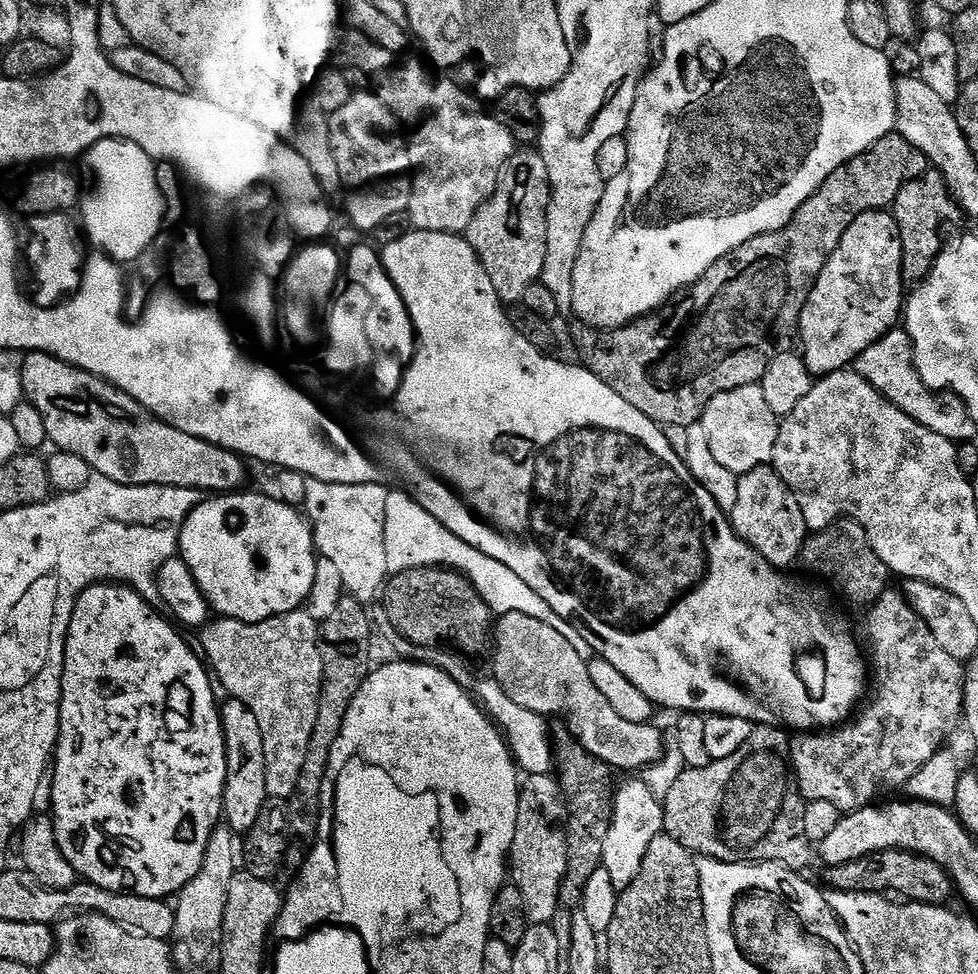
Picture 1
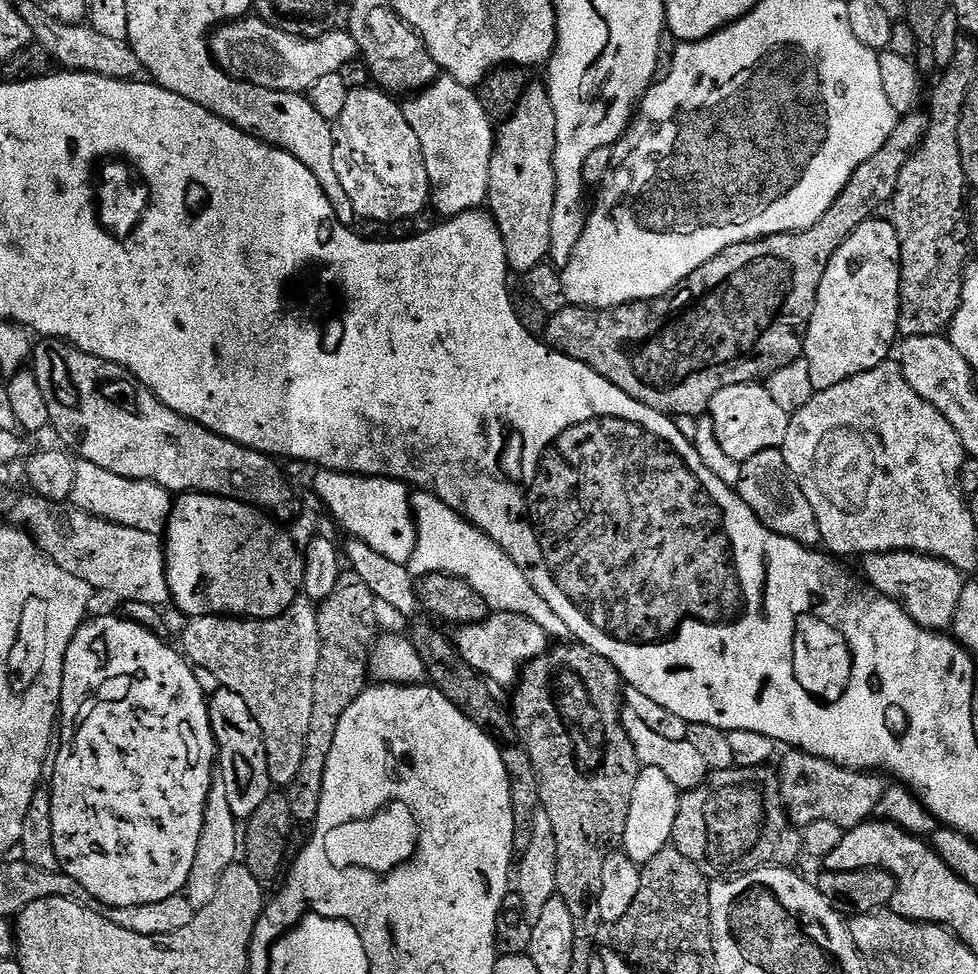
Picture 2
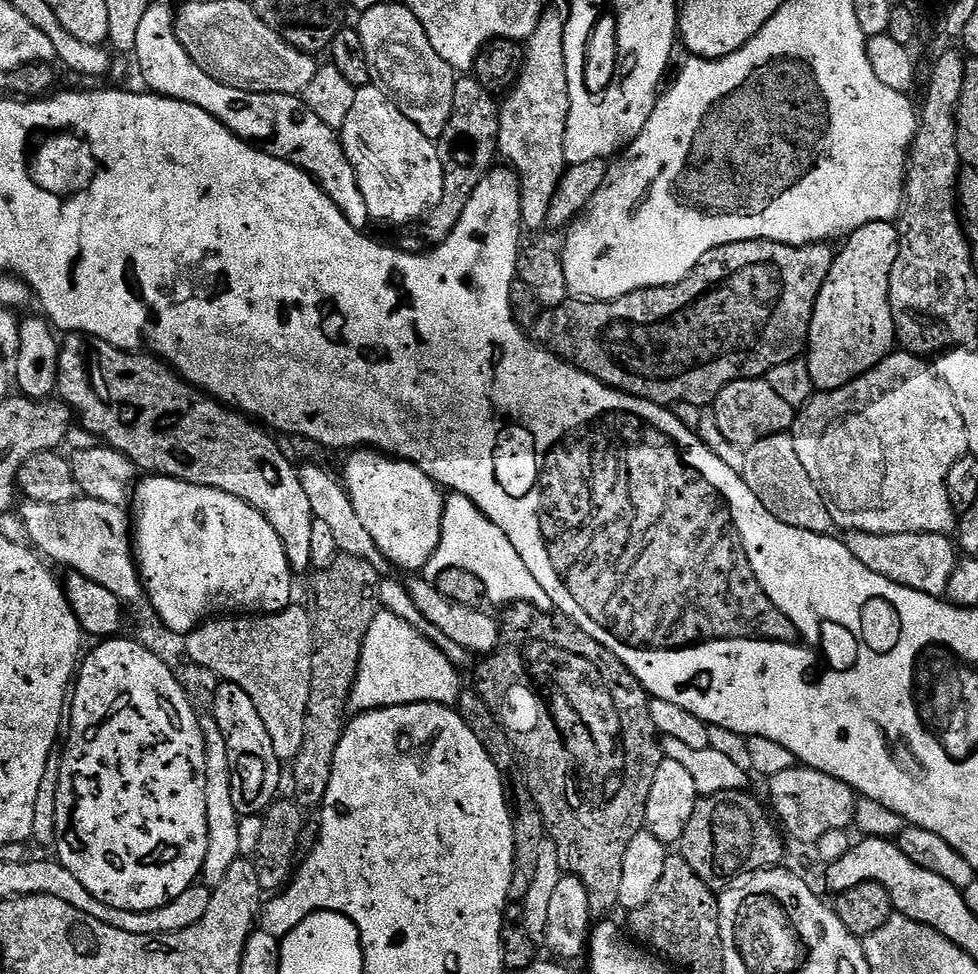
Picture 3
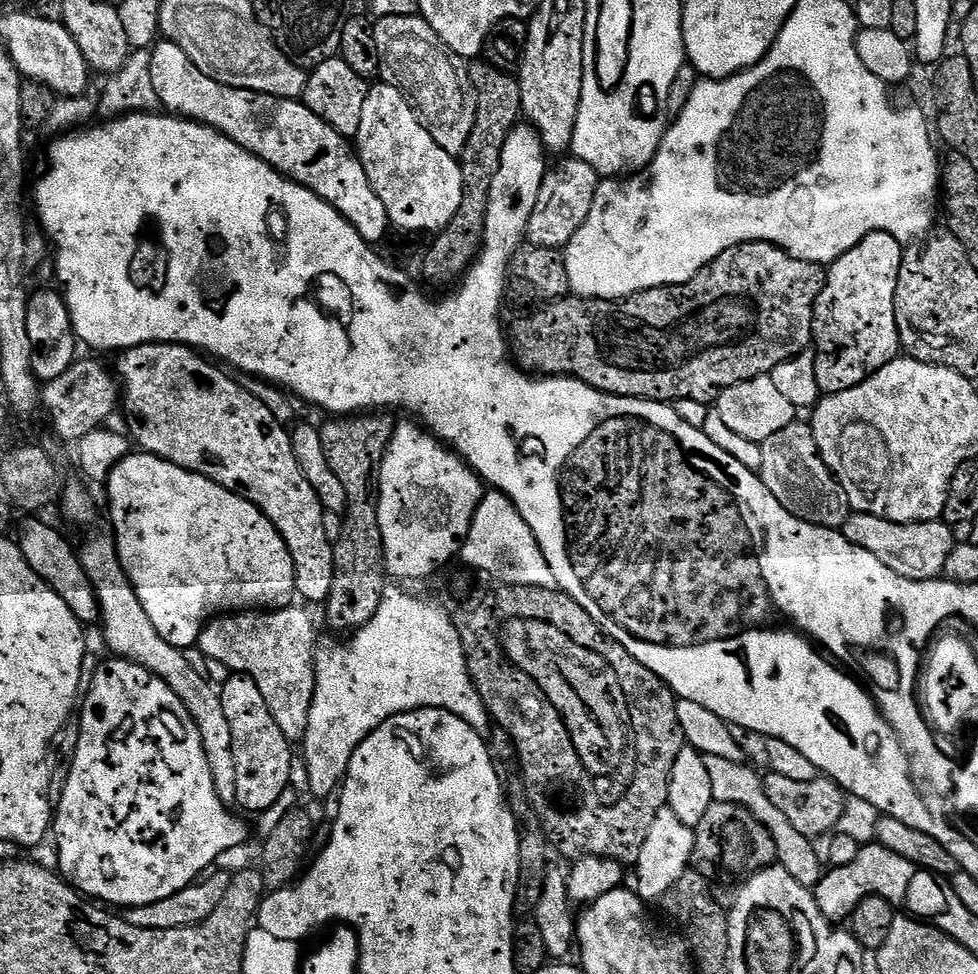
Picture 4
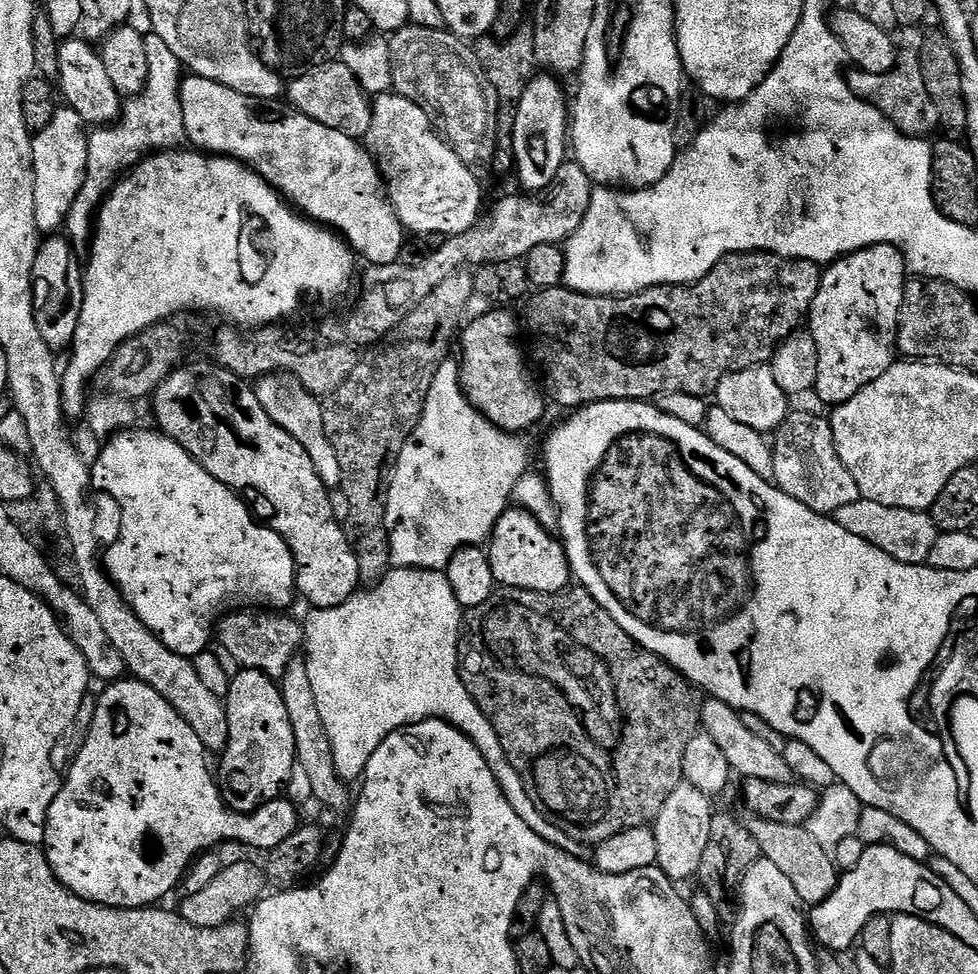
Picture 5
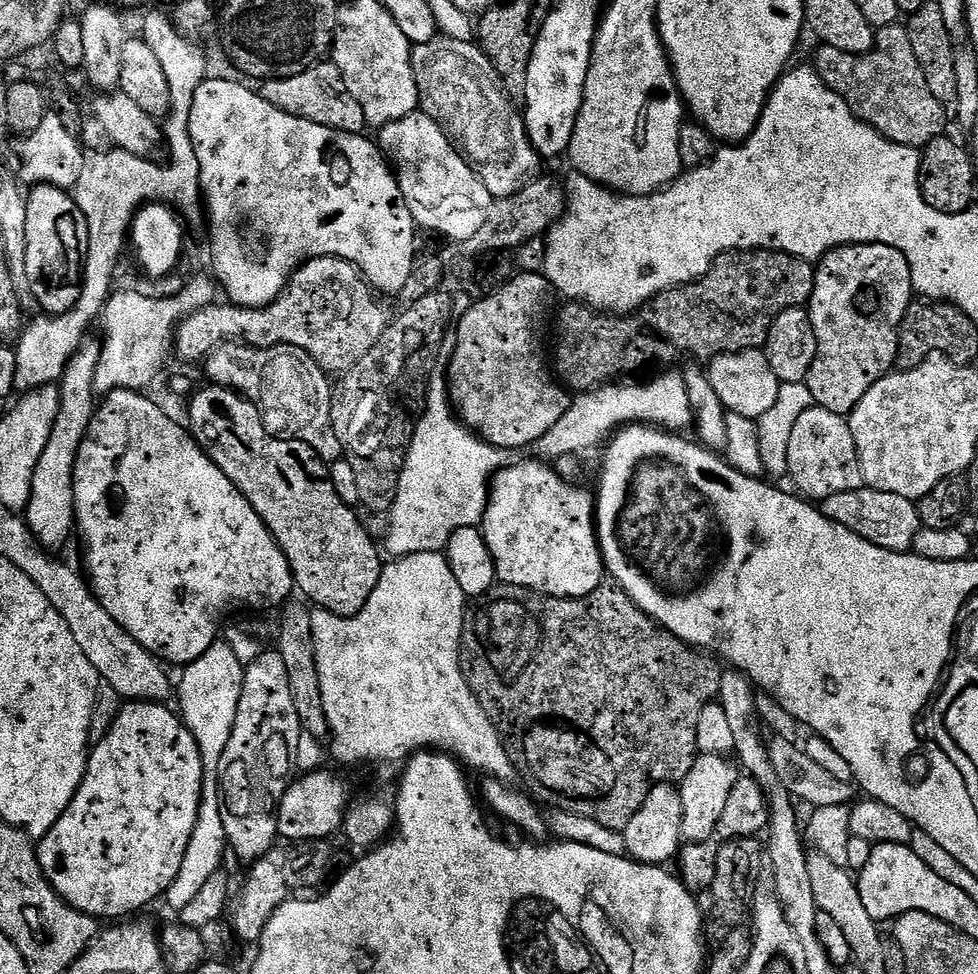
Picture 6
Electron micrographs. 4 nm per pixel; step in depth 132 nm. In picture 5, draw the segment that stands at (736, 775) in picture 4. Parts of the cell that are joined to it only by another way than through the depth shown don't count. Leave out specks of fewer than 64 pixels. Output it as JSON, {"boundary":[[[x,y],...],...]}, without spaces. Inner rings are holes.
{"boundary":[[[753,815],[751,819],[746,825],[758,842],[761,857],[774,862],[774,866],[778,866],[778,870],[782,870],[782,874],[790,878],[798,898],[805,905],[821,904],[838,886],[838,867],[833,853],[822,850],[822,846],[814,842],[814,838],[808,833],[807,827],[782,826],[782,822],[770,822],[757,815]]]}

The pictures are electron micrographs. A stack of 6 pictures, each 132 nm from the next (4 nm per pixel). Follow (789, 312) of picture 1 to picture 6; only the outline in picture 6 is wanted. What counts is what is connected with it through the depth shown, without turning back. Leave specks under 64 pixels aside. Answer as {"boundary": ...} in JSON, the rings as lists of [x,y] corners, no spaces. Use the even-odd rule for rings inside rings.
{"boundary":[[[737,250],[734,252],[723,252],[721,256],[712,263],[712,268],[706,275],[698,280],[692,281],[690,284],[682,284],[678,288],[672,288],[669,292],[664,292],[660,296],[655,296],[649,300],[643,308],[639,309],[635,314],[609,314],[601,312],[595,308],[590,308],[586,304],[579,302],[565,303],[565,308],[561,310],[560,317],[555,317],[554,328],[556,324],[556,360],[554,356],[554,372],[558,377],[559,383],[563,384],[565,389],[571,390],[573,393],[590,392],[598,388],[604,387],[605,384],[611,384],[619,381],[627,372],[636,372],[639,368],[644,368],[647,364],[652,364],[664,352],[664,340],[668,344],[673,344],[680,352],[685,352],[688,356],[697,356],[698,359],[704,360],[700,362],[711,361],[714,356],[725,356],[726,354],[734,354],[735,352],[751,352],[760,350],[767,345],[768,335],[770,334],[770,326],[774,322],[774,318],[778,318],[778,314],[782,314],[782,310],[790,310],[791,308],[802,308],[812,299],[812,291],[814,290],[814,278],[816,270],[813,261],[803,260],[797,256],[791,256],[785,252],[765,252],[763,250]]]}

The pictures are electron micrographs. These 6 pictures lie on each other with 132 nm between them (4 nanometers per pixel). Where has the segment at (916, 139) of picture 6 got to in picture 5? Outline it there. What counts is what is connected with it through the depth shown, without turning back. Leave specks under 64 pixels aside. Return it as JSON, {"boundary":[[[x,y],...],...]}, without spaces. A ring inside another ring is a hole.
{"boundary":[[[901,51],[896,61],[896,67],[891,68],[886,74],[870,74],[852,70],[847,73],[846,79],[855,96],[877,108],[900,132],[904,132],[908,136],[928,138],[931,137],[932,131],[940,128],[938,106],[934,106],[934,102],[926,90],[926,78],[922,78],[920,57],[915,51]]]}

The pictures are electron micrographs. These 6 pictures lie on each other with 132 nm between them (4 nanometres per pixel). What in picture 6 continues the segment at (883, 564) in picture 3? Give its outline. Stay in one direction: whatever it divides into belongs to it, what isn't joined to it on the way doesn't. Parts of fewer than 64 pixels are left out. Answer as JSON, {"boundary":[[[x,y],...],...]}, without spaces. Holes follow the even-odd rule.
{"boundary":[[[867,486],[826,498],[822,511],[830,522],[838,522],[838,526],[846,526],[846,530],[866,538],[866,542],[891,552],[909,551],[922,527],[920,509],[913,501],[902,498],[902,494],[886,494]]]}

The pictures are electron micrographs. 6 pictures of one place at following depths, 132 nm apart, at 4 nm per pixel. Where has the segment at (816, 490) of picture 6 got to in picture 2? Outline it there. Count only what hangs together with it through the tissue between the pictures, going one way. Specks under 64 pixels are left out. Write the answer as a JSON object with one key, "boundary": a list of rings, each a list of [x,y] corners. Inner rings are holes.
{"boundary":[[[780,448],[762,450],[762,454],[754,454],[754,458],[741,463],[742,478],[738,485],[740,497],[770,532],[797,540],[807,548],[816,548],[821,543],[820,516],[808,501],[807,494],[792,481],[788,473],[788,460],[782,453]]]}

